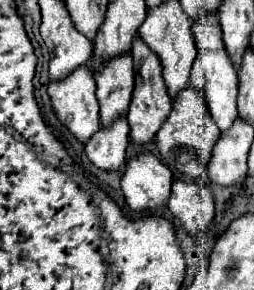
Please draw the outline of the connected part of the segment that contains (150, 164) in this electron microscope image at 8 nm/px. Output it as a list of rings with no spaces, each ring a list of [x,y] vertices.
[[[142,151],[126,161],[120,187],[132,211],[154,211],[170,197],[172,173],[154,153]]]

